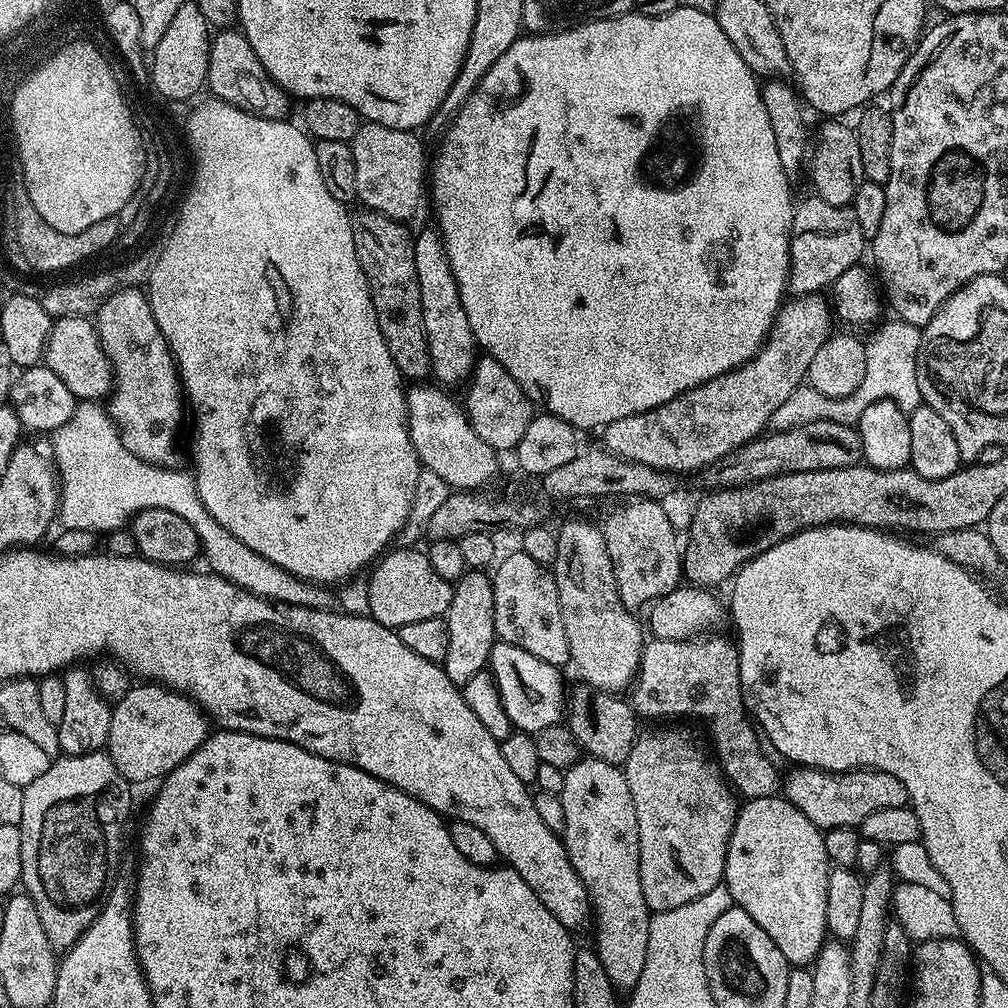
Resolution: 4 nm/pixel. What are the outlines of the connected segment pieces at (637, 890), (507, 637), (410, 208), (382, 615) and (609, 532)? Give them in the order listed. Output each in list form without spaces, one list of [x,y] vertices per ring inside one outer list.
[[[585,755],[577,764],[564,769],[564,781],[559,797],[562,810],[566,813],[562,833],[564,848],[578,878],[582,878],[586,886],[594,924],[596,920],[595,954],[602,962],[612,987],[616,990],[631,990],[636,987],[638,978],[642,978],[642,970],[646,966],[652,916],[643,898],[642,884],[639,882],[638,817],[623,767]]]
[[[513,550],[508,557],[501,559],[491,573],[494,586],[494,626],[497,637],[505,644],[513,644],[529,654],[550,662],[558,669],[563,669],[572,659],[570,642],[566,642],[566,629],[562,626],[562,606],[558,602],[556,578],[545,565],[534,562],[530,554]]]
[[[361,123],[358,134],[350,141],[356,167],[358,194],[356,200],[364,203],[370,212],[386,218],[408,222],[420,208],[420,199],[426,196],[426,160],[424,144],[415,131],[394,130],[390,126]]]
[[[393,547],[380,558],[371,572],[372,577],[366,580],[368,615],[387,628],[395,630],[406,626],[406,622],[444,616],[452,602],[453,581],[442,578],[442,574],[430,566],[427,551],[419,547]]]
[[[634,496],[617,504],[602,523],[602,531],[622,602],[639,610],[681,587],[682,544],[676,541],[676,528],[660,500]]]

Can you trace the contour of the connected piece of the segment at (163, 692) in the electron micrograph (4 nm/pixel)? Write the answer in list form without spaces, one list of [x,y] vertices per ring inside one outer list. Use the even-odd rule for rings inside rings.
[[[155,682],[129,687],[126,698],[112,705],[106,751],[118,770],[133,785],[156,780],[173,772],[210,735],[209,717],[196,701],[182,692]]]

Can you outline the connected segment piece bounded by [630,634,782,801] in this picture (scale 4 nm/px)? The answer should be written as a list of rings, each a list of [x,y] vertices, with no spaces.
[[[701,634],[686,640],[649,639],[644,646],[636,679],[632,681],[631,706],[636,711],[637,717],[644,719],[645,716],[648,720],[676,722],[679,721],[676,720],[679,716],[689,716],[692,720],[704,720],[709,734],[712,735],[712,744],[716,747],[715,759],[735,795],[745,801],[777,795],[782,788],[782,772],[772,765],[771,755],[764,756],[765,745],[746,715],[744,695],[740,685],[740,649],[729,637],[727,640],[724,636],[716,635]]]

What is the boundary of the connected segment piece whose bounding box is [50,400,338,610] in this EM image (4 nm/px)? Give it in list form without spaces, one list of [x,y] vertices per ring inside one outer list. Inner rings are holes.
[[[79,401],[70,422],[51,433],[50,440],[51,455],[60,481],[58,520],[64,528],[109,534],[123,529],[142,510],[170,510],[194,526],[202,560],[209,564],[205,565],[215,575],[276,604],[325,610],[337,607],[335,591],[299,580],[294,574],[282,570],[282,566],[274,566],[274,562],[262,558],[262,554],[254,554],[246,542],[238,542],[238,538],[234,538],[234,534],[230,534],[230,530],[226,530],[226,526],[222,526],[206,506],[202,506],[196,478],[191,471],[148,464],[130,454],[120,429],[97,401]]]

